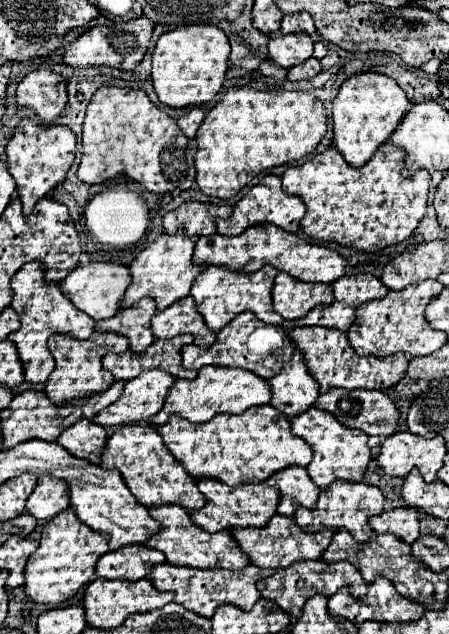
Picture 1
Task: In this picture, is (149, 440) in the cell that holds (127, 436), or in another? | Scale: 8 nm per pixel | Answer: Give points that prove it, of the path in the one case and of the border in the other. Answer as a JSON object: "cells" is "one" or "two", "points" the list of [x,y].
{"cells":"one","points":[[138,438]]}

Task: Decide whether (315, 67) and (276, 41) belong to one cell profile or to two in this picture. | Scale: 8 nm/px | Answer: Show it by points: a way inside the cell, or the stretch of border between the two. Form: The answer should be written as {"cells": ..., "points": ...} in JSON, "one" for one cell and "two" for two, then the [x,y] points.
{"cells":"two","points":[[288,71],[289,68],[293,69],[294,67],[297,67],[299,64],[304,64],[305,60],[308,60],[309,58],[313,57]]}

